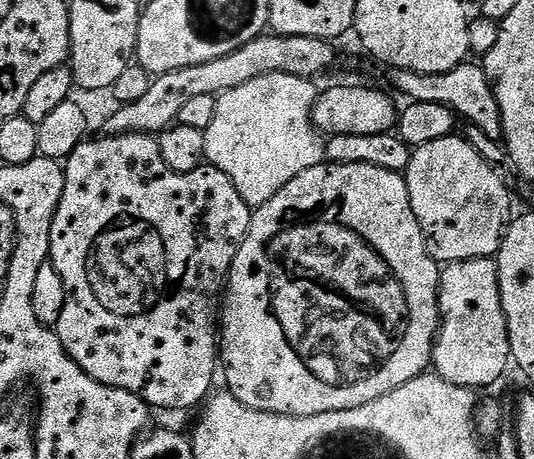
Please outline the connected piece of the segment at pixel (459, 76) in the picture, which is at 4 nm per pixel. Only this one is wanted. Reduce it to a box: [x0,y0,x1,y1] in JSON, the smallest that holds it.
[395,60,503,141]

